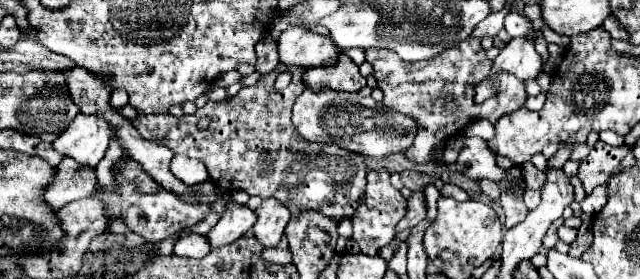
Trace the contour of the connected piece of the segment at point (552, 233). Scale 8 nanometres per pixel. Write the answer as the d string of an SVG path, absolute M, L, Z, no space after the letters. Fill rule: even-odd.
M559 218L555 220L550 228L548 229L547 233L545 234L545 237L543 238L543 247L545 248L553 248L559 241L558 235L557 235L557 228L559 228L564 223L564 218Z

